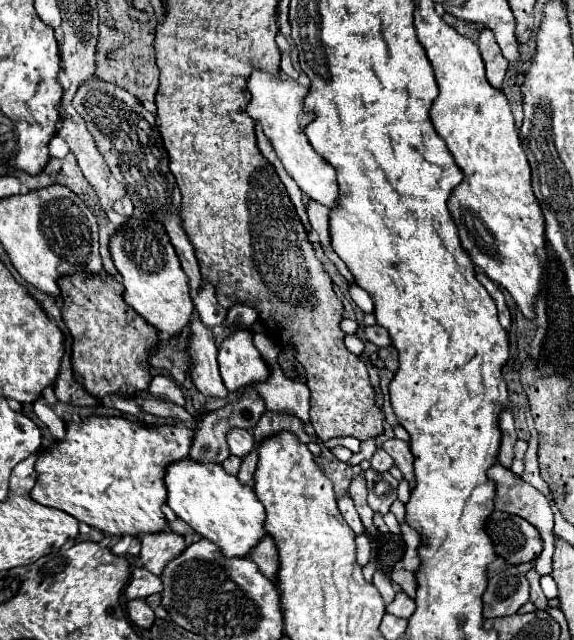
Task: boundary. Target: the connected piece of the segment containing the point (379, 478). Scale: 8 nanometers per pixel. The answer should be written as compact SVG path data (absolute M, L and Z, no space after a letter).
M366 469L364 471L366 483L368 483L368 505L386 515L390 505L396 501L396 489L398 489L398 481L388 473L378 473L374 469Z

